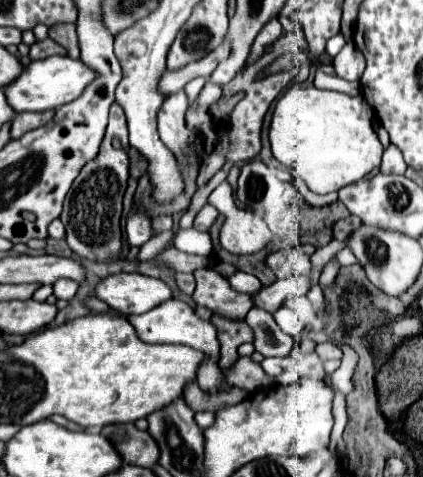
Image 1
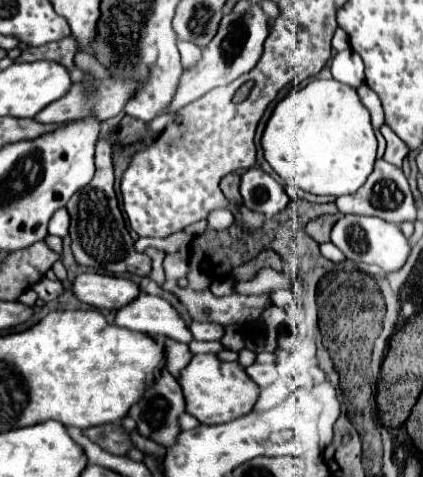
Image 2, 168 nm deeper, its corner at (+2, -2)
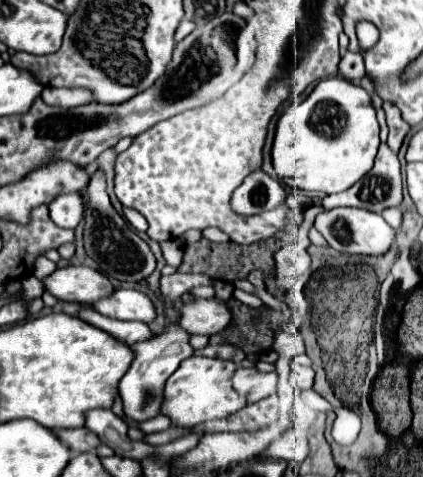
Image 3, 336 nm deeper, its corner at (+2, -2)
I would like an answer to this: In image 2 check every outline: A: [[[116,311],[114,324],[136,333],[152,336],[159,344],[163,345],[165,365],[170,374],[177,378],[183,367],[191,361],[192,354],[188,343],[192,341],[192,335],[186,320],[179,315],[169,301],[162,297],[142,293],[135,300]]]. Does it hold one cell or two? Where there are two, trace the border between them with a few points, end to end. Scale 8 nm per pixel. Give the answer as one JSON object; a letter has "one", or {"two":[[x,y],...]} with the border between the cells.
{"A":{"two":[[154,337],[158,335],[168,336],[187,344]]}}

